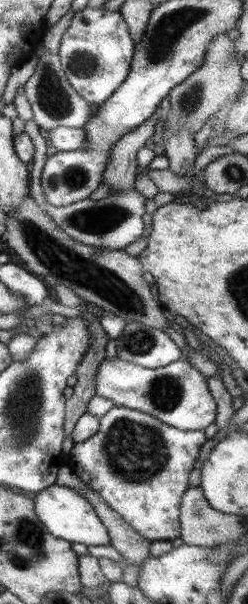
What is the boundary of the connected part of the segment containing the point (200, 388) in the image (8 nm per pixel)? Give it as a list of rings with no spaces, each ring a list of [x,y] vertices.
[[[123,359],[101,360],[94,375],[95,396],[130,410],[148,414],[178,430],[201,430],[215,420],[215,401],[210,397],[207,380],[187,361],[176,360],[158,369],[146,369]]]

